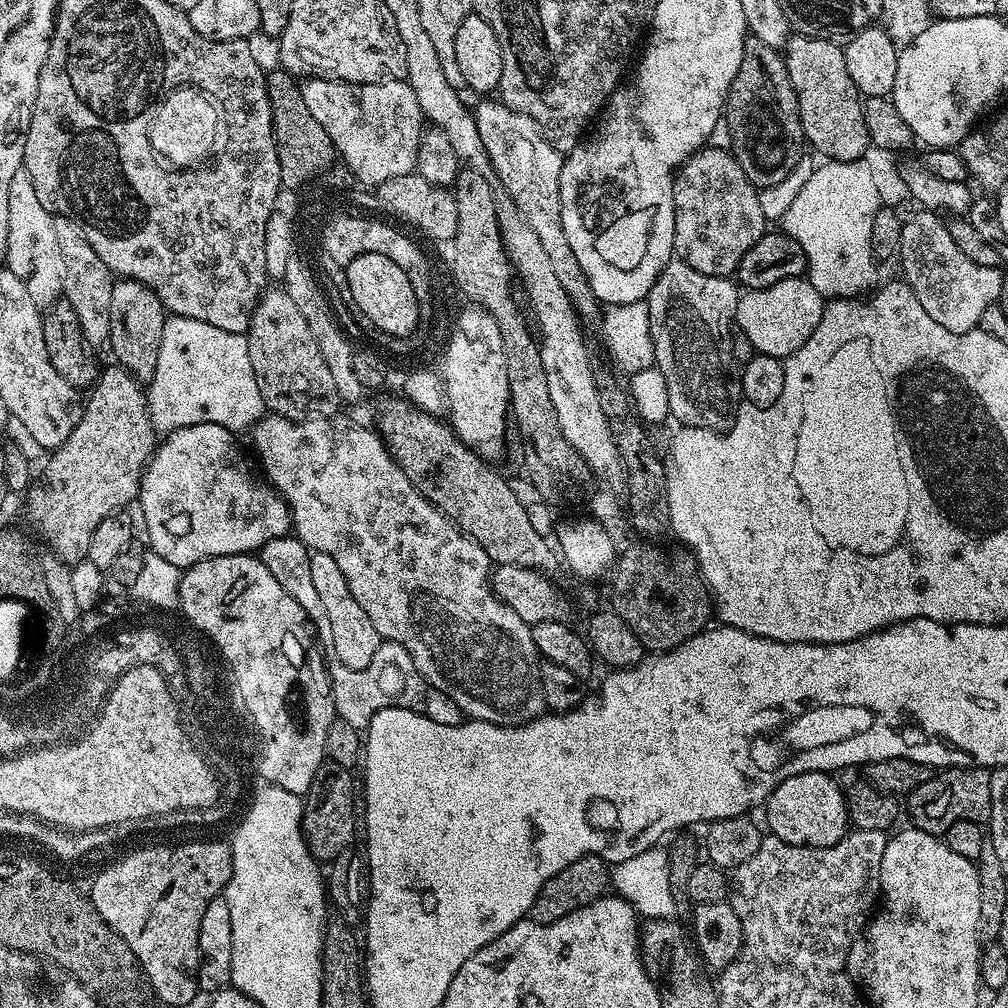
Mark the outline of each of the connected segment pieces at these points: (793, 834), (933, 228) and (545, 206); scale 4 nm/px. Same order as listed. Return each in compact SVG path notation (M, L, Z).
M803 772L786 776L768 796L768 828L771 835L794 846L825 848L834 846L850 831L845 789L835 784L827 772Z
M916 210L912 217L907 217L902 226L902 242L898 253L898 261L904 267L903 279L914 290L918 302L922 302L922 310L934 318L938 326L946 326L951 332L970 332L979 325L986 306L997 303L1000 298L1001 269L990 266L978 266L962 250L958 250L954 238L950 238L947 223L937 213L927 210Z
M484 98L480 105L475 105L474 115L476 118L476 125L478 126L478 134L482 138L482 146L486 150L488 155L488 162L491 171L494 173L496 171L495 179L498 181L500 179L500 184L504 187L504 194L507 199L512 201L513 206L520 212L520 217L522 217L526 223L531 226L534 230L534 234L538 234L539 241L542 242L542 247L546 250L546 258L550 258L550 266L554 270L554 274L558 277L558 282L562 282L562 290L566 290L566 294L570 298L570 302L573 307L576 308L577 316L581 318L587 318L587 316L599 317L602 312L601 305L598 303L594 290L590 286L590 282L586 278L586 274L582 274L582 266L578 266L578 258L574 258L574 250L570 250L570 242L566 242L566 230L562 226L562 202L560 201L560 175L562 174L562 166L564 165L564 156L558 151L554 150L554 146L550 146L550 142L546 142L546 138L540 132L540 127L538 127L530 117L521 112L516 112L513 108L507 108L499 99L496 98Z

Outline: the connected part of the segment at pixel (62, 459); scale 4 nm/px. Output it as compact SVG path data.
M111 367L99 373L96 383L87 393L78 426L74 426L74 430L70 430L70 438L66 438L66 442L49 455L52 457L40 481L37 484L35 481L26 492L28 501L24 504L24 512L28 515L29 526L49 544L47 547L53 553L71 566L87 561L90 538L94 538L94 530L98 530L100 523L107 516L115 516L127 509L124 507L139 497L144 469L158 443L158 435L152 429L152 416L148 413L148 400L140 389L143 388L141 381L135 380L124 368Z

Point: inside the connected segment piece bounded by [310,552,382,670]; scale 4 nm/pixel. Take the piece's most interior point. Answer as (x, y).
(354, 641)

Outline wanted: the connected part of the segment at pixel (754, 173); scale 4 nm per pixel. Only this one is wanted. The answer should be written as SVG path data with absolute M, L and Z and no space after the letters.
M749 35L744 41L742 66L734 74L734 82L728 91L726 119L731 140L730 151L746 178L757 189L764 189L782 182L795 168L800 156L805 155L806 141L798 98L790 82L783 55L777 49L766 46L757 36Z

